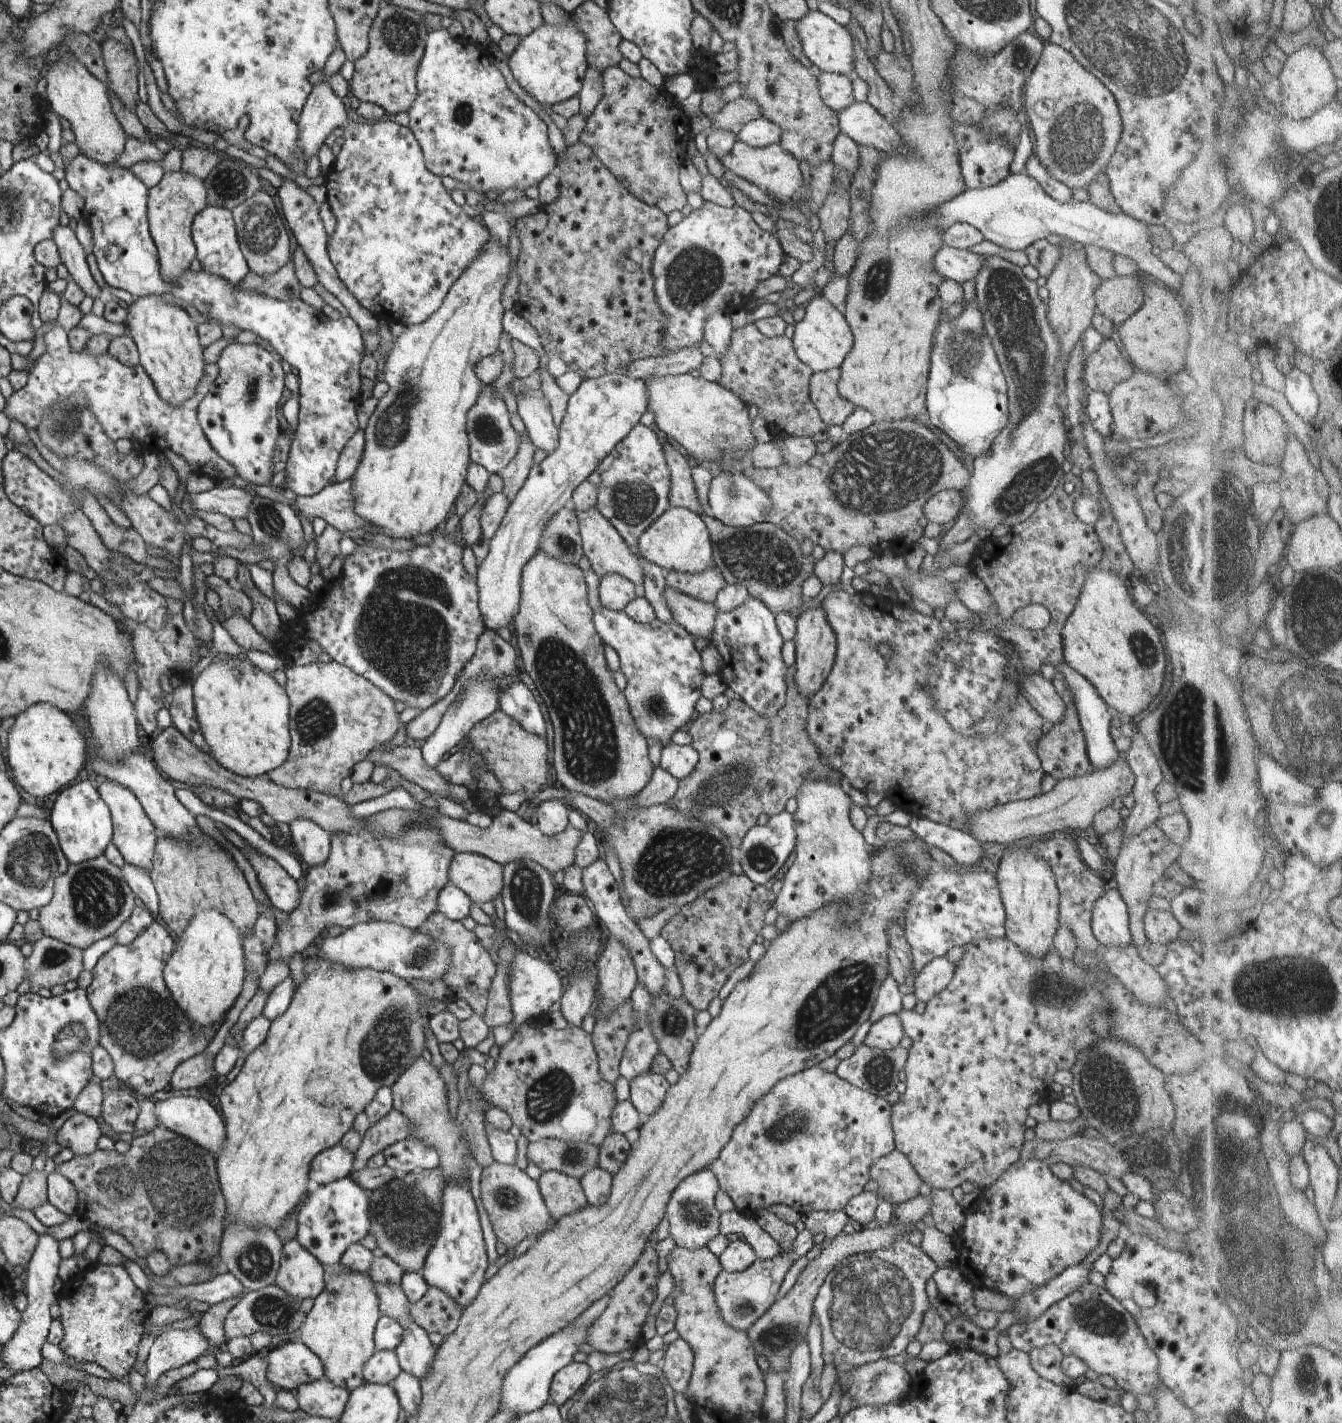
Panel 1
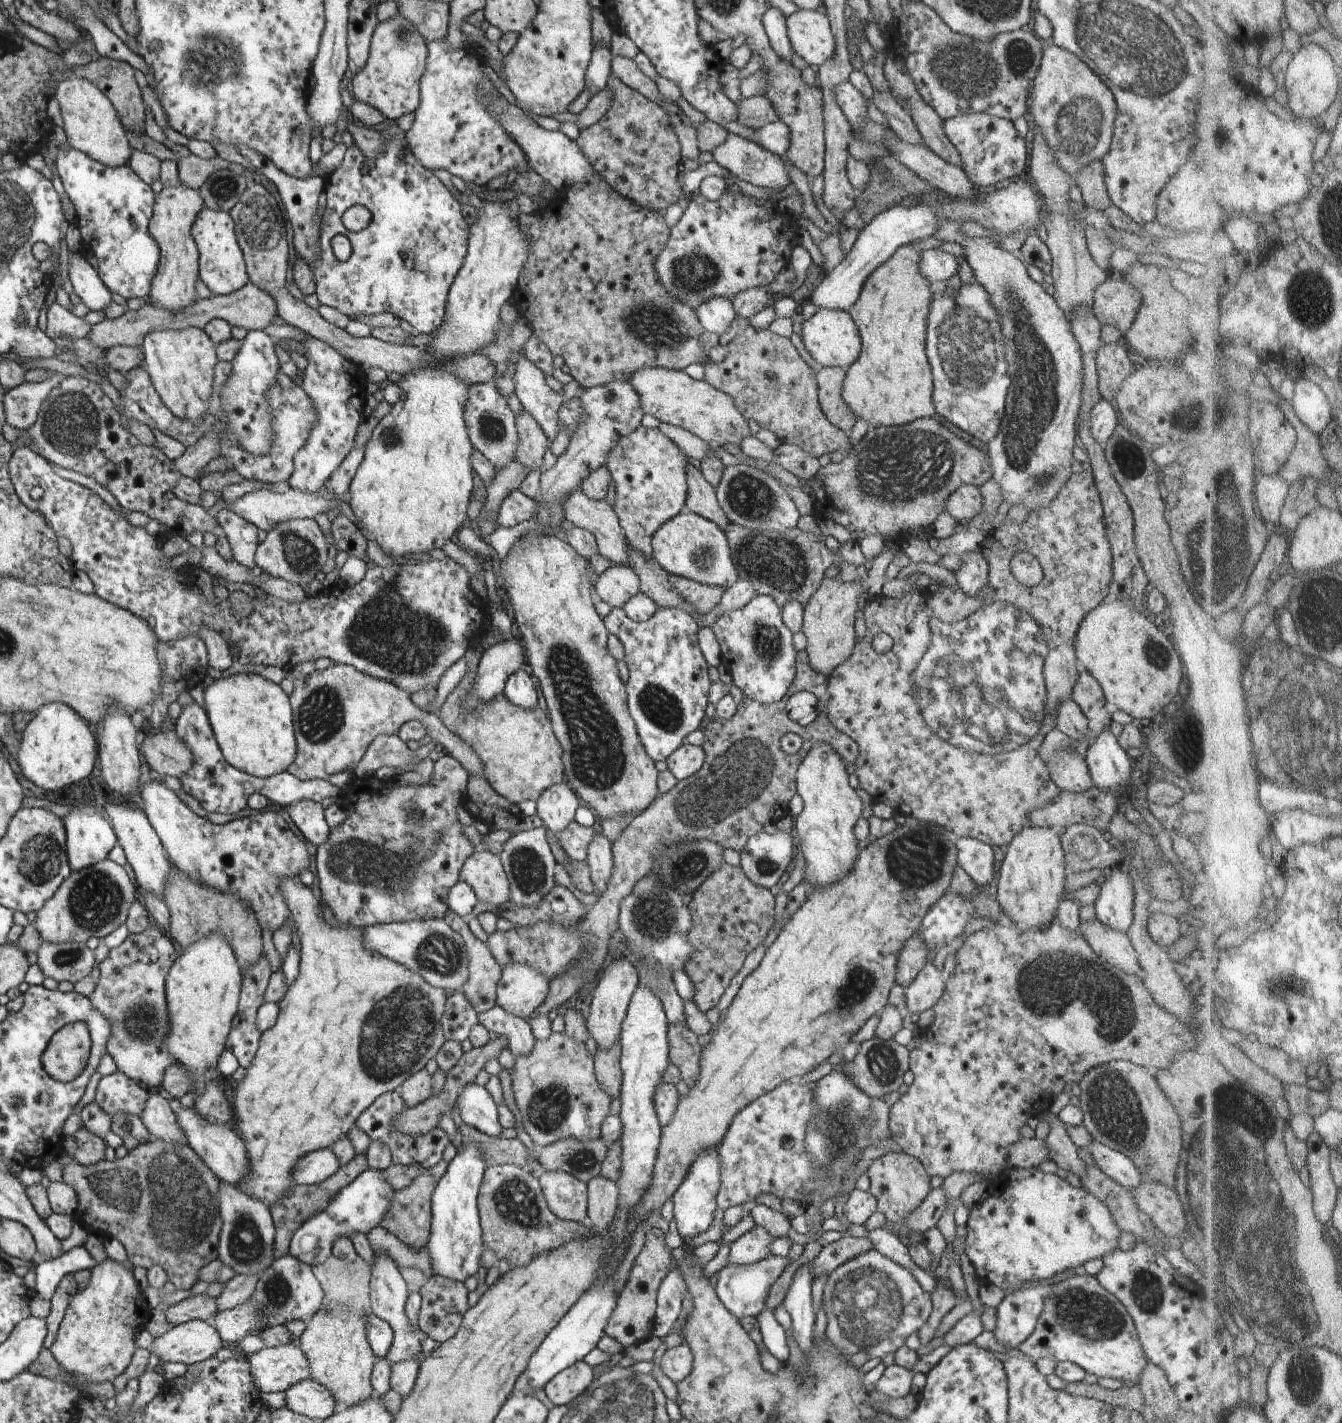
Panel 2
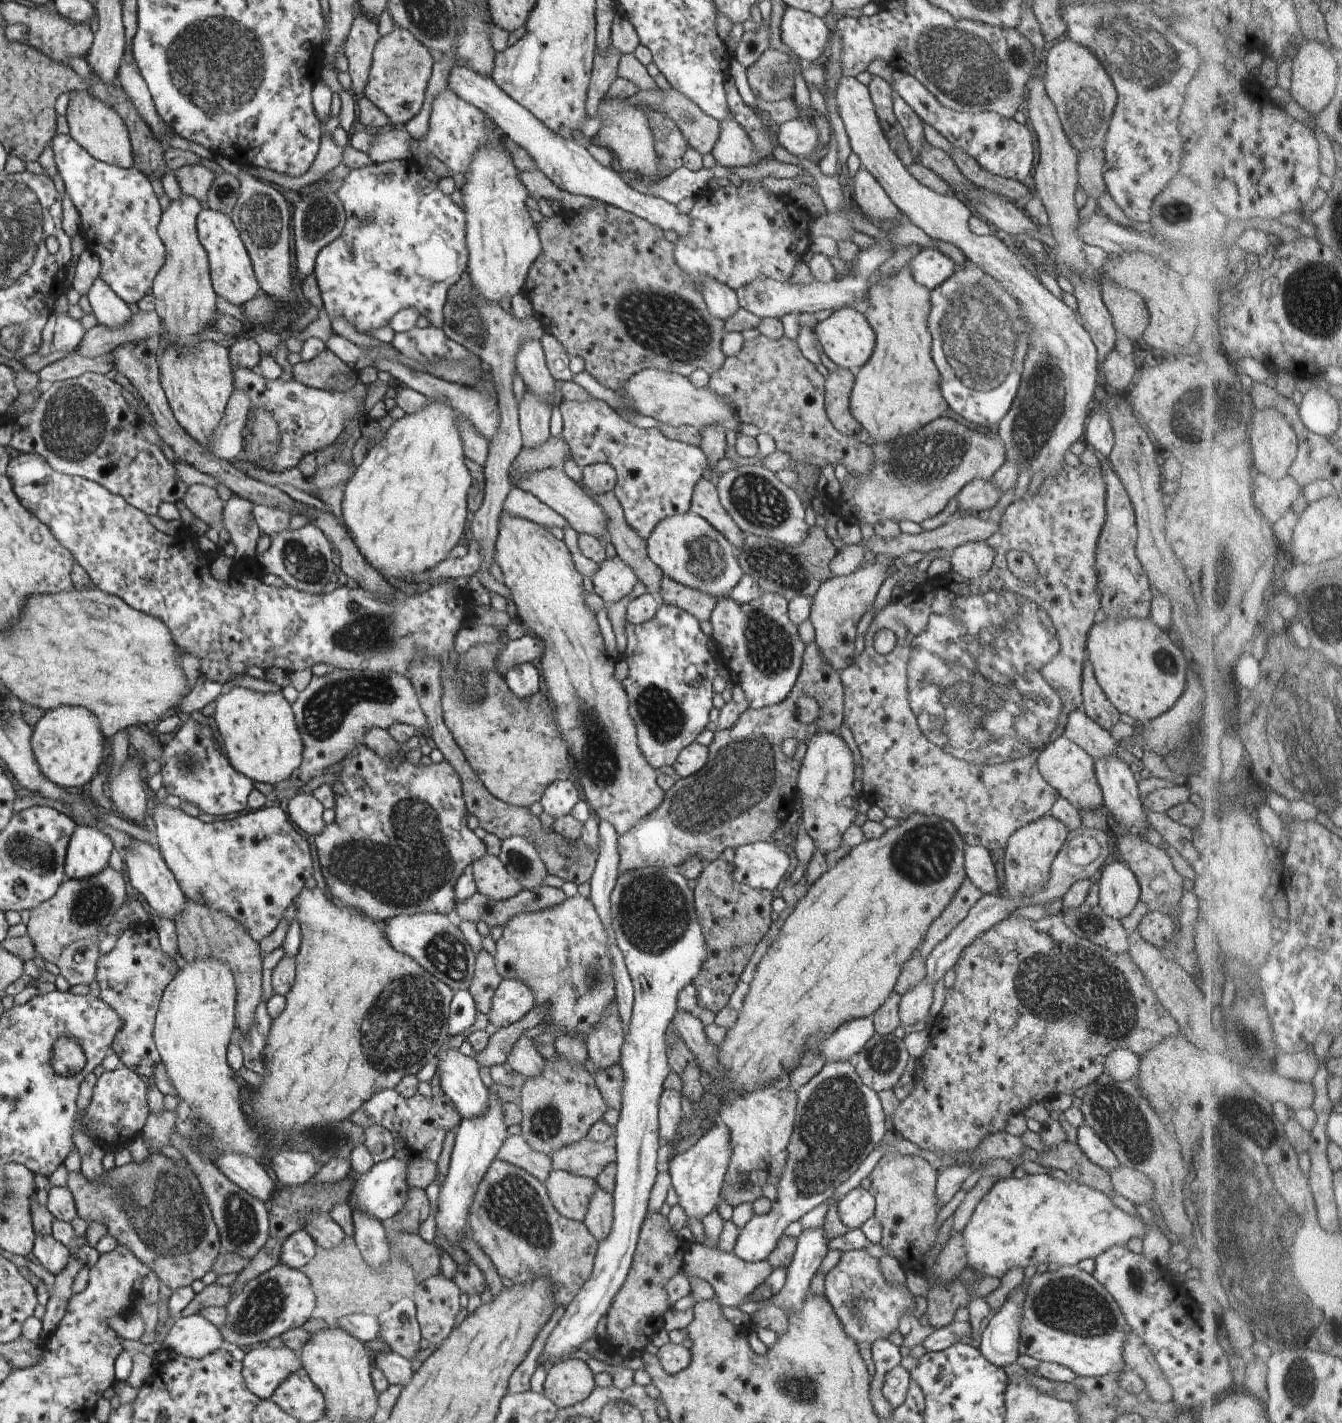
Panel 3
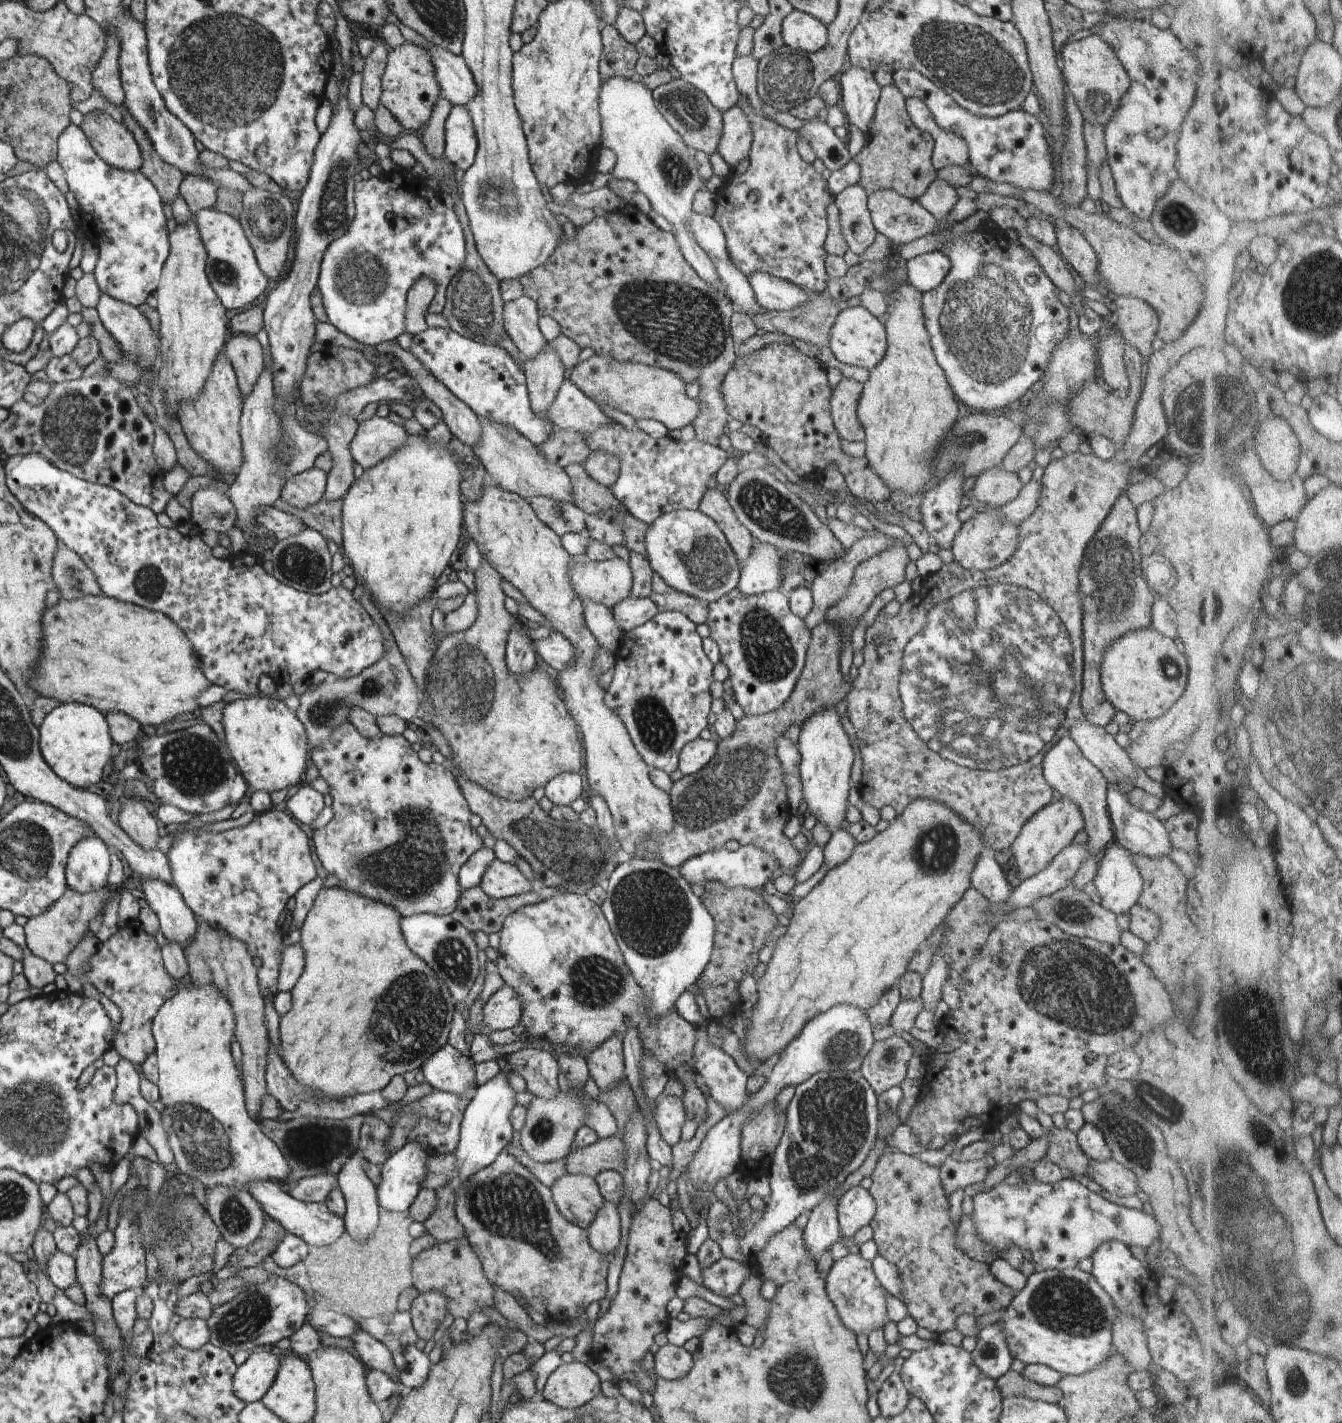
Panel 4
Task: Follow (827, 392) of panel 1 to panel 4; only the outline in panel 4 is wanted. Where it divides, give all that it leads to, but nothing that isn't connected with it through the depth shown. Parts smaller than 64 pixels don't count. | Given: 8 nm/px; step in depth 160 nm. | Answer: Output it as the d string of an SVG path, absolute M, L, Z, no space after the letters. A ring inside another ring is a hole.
M843 378L831 397L831 415L837 433L852 442L865 440L865 428L857 417L857 404L863 391L863 384Z

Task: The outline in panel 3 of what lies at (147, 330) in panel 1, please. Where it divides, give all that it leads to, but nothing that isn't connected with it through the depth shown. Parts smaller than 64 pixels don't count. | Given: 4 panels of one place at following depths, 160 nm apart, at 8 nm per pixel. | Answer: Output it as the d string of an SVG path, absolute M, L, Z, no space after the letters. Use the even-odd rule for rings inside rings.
M204 340L195 348L169 345L159 363L160 382L169 405L180 426L201 445L211 444L218 425L224 420L225 408L236 388L233 360L230 360L230 346Z

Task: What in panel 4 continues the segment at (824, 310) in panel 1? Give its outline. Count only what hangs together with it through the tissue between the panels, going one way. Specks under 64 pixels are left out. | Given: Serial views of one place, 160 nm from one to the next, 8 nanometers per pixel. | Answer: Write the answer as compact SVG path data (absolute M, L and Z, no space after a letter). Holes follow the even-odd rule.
M862 305L849 307L840 311L836 317L831 328L829 347L840 362L871 371L883 359L887 351L885 324Z

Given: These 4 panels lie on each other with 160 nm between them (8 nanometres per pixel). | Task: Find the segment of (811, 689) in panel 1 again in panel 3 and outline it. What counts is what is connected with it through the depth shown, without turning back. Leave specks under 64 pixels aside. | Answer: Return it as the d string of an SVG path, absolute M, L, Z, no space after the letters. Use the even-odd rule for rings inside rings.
M875 558L875 562L864 564L846 576L832 576L824 581L812 598L810 622L815 628L815 641L824 660L836 671L851 665L854 654L856 627L866 610L872 607L882 583L888 578L889 558Z

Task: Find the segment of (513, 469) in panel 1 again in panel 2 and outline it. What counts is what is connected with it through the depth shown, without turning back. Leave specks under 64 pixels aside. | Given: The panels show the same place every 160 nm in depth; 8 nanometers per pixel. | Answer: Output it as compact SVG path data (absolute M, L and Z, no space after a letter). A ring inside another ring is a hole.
M526 411L515 415L515 423L518 435L516 460L530 472L539 469L542 466L542 457L548 448L548 438L544 434L543 428Z

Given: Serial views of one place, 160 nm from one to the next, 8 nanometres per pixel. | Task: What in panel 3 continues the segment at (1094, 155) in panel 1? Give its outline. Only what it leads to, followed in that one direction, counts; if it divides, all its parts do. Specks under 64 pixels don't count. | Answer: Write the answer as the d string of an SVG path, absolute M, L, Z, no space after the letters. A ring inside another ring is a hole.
M1060 40L1046 54L1043 83L1047 95L1057 108L1063 131L1078 156L1088 148L1104 148L1109 118L1117 104L1117 88L1114 88L1113 80L1101 60L1087 46L1075 40Z

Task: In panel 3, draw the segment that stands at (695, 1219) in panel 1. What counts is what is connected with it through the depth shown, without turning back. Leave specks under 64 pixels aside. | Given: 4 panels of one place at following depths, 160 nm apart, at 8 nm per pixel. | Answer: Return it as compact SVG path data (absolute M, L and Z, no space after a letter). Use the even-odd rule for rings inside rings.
M716 1123L684 1154L671 1155L667 1171L678 1195L679 1205L689 1218L702 1220L704 1216L717 1210L732 1151L730 1129L724 1124Z

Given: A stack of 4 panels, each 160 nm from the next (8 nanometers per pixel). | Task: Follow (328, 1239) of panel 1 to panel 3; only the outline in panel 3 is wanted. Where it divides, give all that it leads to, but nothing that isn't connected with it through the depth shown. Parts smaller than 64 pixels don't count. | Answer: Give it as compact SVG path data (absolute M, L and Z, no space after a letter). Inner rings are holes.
M394 1156L388 1160L375 1163L370 1172L360 1175L356 1184L354 1184L350 1200L348 1200L352 1212L354 1209L360 1209L380 1222L386 1218L395 1217L408 1200L410 1187L407 1183L407 1167L409 1164L410 1162ZM297 1230L282 1243L279 1263L293 1269L301 1269L314 1258L316 1246L316 1241L307 1230Z

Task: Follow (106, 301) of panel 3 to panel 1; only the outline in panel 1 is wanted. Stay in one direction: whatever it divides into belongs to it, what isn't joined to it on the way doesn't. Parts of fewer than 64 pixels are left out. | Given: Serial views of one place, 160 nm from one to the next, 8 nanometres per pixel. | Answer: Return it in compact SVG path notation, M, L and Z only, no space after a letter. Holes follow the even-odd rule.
M69 226L57 228L52 240L56 242L61 263L68 269L72 280L77 282L77 285L85 292L86 297L94 300L99 298L102 289L90 273L84 247L76 238L75 232Z

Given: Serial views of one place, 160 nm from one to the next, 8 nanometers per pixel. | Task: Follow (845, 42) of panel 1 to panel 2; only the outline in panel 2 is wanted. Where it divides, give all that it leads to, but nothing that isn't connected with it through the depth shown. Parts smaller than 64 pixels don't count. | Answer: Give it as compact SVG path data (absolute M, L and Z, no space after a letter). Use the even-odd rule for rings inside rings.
M798 9L785 17L785 25L793 49L810 67L817 69L832 58L835 38L826 15Z

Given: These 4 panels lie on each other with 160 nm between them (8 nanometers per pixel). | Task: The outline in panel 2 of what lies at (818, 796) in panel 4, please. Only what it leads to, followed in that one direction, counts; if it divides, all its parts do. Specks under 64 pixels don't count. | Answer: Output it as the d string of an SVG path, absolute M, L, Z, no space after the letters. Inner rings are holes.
M815 744L798 767L797 793L803 800L803 810L794 818L798 833L796 844L803 850L806 860L804 879L813 883L811 890L827 887L845 877L860 852L856 847L858 840L854 827L862 817L863 802L848 783L847 765L830 744Z

